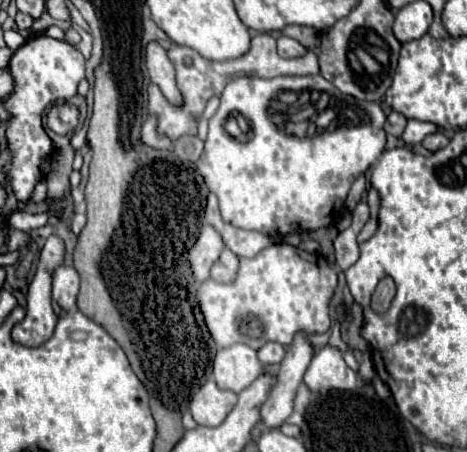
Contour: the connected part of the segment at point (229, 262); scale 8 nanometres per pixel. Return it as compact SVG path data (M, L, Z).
M223 249L221 257L211 267L211 279L215 279L215 281L231 281L231 277L235 277L237 265L239 265L239 257L235 253L231 253L229 249Z

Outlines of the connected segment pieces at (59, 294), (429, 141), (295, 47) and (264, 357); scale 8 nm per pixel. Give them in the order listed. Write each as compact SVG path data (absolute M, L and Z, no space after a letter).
M59 267L53 273L53 299L61 305L61 309L75 309L75 299L79 293L79 275L73 267Z
M443 133L427 135L427 137L421 141L421 145L423 145L427 151L437 151L437 149L441 149L441 147L447 145L447 143L449 143L449 139L447 139Z
M281 35L277 39L277 49L279 49L281 57L303 57L307 53L307 49L299 41L285 37L285 35Z
M267 343L263 349L259 349L259 361L263 365L277 365L277 363L281 363L283 357L285 357L285 347L283 345Z

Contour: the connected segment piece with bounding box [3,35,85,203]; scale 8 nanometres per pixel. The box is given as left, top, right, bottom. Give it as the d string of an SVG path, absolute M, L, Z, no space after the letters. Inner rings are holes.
M37 35L21 45L9 63L9 73L13 77L13 91L3 99L3 107L9 113L5 143L11 153L11 161L5 167L5 175L11 181L11 191L19 203L25 203L35 185L43 179L43 161L55 153L55 145L49 139L41 117L49 103L57 99L71 99L77 95L79 81L85 77L85 57L67 41L57 41L47 35Z

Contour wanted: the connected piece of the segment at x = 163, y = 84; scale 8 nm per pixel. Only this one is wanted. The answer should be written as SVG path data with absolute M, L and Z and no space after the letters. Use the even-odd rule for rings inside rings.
M149 43L147 47L147 69L151 81L161 89L171 105L183 105L183 97L175 83L175 65L167 57L167 51L159 43Z

